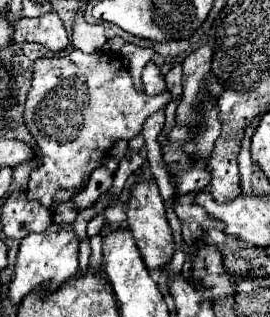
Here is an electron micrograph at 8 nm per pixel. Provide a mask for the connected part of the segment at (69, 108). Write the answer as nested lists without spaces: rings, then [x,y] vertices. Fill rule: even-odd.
[[[70,49],[64,55],[36,59],[24,121],[42,157],[30,173],[26,195],[52,209],[58,189],[82,191],[82,179],[102,163],[112,143],[116,139],[130,141],[140,135],[146,117],[166,107],[170,99],[170,91],[146,95],[136,89],[118,53],[82,53],[80,49]]]

